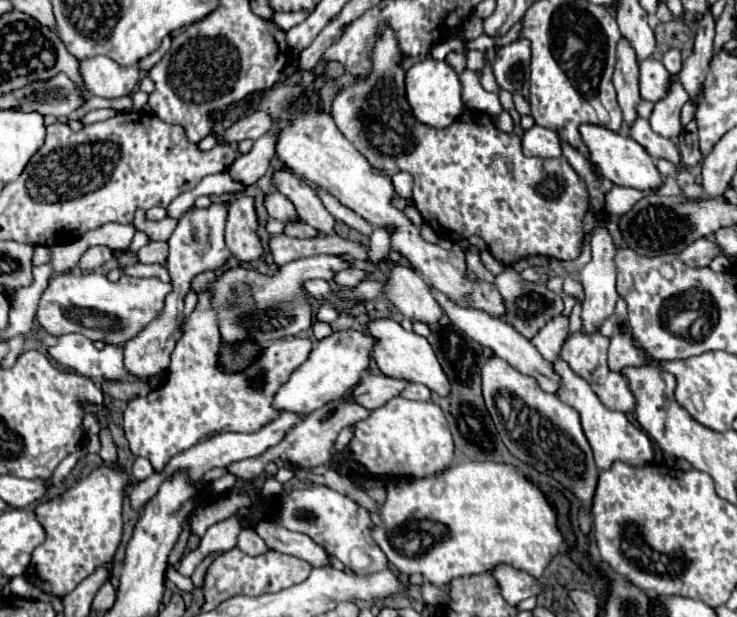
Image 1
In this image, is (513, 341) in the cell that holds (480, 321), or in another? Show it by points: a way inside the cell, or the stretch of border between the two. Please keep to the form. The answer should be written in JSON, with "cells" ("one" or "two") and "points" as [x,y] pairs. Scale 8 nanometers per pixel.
{"cells":"one","points":[[495,335]]}

